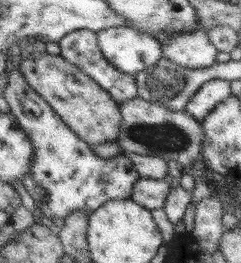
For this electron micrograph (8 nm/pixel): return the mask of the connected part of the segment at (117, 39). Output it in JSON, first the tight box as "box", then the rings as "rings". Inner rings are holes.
{"box":[96,26,163,76],"rings":[[[129,26],[102,29],[96,36],[103,57],[119,71],[132,76],[154,66],[163,57],[157,38]]]}

